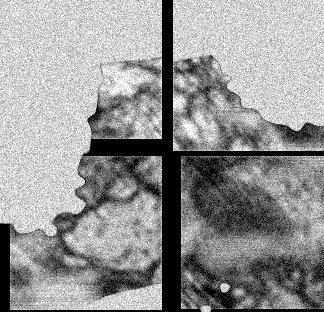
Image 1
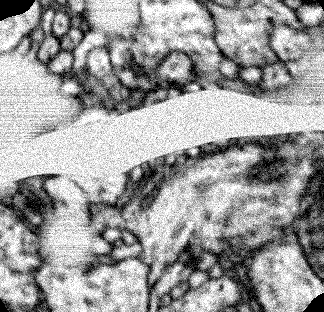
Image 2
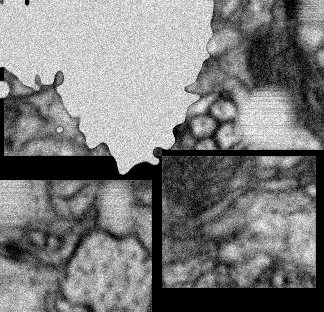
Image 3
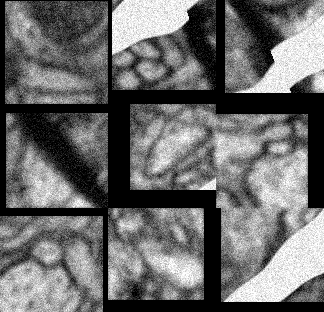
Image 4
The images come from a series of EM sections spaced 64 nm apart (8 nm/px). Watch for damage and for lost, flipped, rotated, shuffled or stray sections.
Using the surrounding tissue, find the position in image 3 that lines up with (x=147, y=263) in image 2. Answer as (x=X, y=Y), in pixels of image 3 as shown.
(x=58, y=286)

